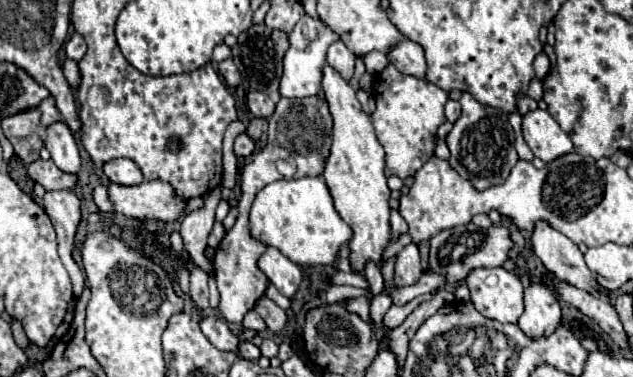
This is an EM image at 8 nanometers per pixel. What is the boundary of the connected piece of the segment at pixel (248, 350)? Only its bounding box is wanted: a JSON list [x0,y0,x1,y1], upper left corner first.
[239,341,261,359]

